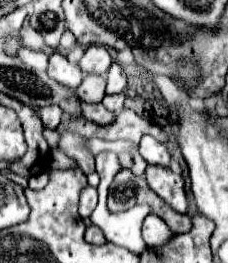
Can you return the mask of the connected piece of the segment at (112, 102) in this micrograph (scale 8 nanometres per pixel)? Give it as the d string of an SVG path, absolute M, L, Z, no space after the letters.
M124 93L106 94L102 100L103 105L110 111L116 112L123 108L126 96Z

